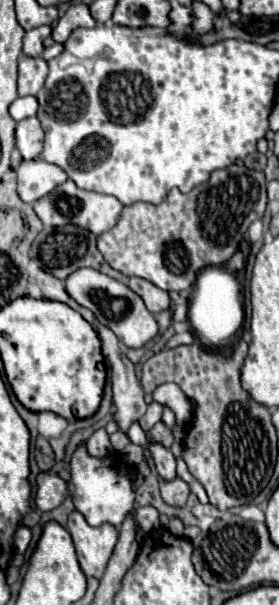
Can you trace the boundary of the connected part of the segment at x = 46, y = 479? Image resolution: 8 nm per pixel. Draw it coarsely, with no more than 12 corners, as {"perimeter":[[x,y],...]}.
{"perimeter":[[52,473],[38,475],[36,505],[52,511],[68,495],[68,483]]}

